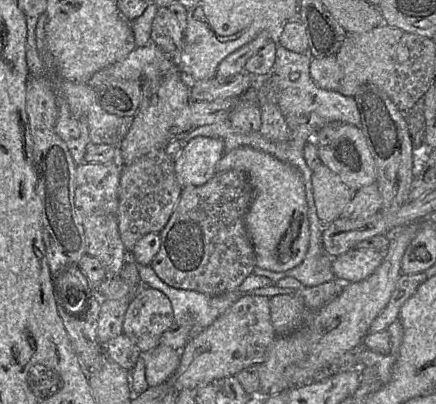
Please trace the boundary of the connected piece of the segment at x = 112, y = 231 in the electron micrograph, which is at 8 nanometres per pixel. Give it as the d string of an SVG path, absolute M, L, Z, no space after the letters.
M118 161L108 164L81 163L76 165L75 211L82 224L86 239L86 254L97 258L106 277L114 278L124 264L132 260L118 229L118 196L123 166Z

